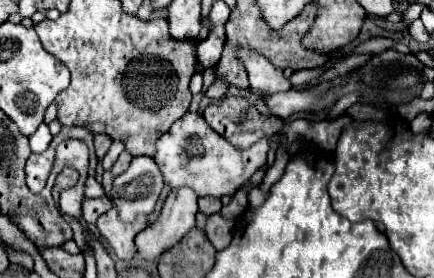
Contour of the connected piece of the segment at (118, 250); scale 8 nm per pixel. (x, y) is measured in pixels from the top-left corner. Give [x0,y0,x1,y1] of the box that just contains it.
[96,209,146,261]

